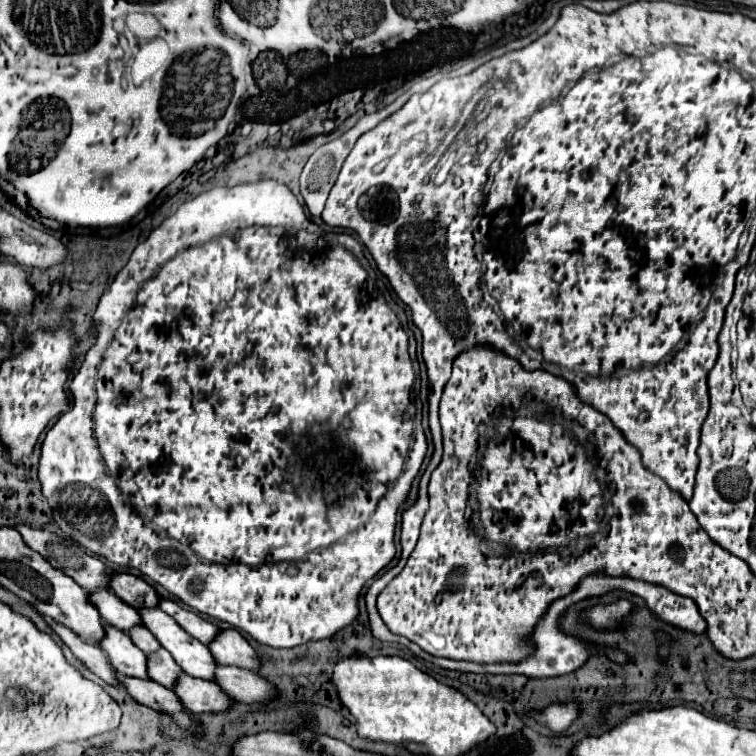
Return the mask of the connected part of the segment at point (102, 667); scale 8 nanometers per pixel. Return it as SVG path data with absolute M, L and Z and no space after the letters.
M43 615L43 621L59 635L59 639L71 649L71 653L89 669L93 671L97 677L101 677L103 681L119 687L115 683L115 669L107 663L107 655L103 655L103 651L99 651L99 645L89 645L85 643L75 631L71 631L69 627L55 623L53 619L49 619L47 615Z

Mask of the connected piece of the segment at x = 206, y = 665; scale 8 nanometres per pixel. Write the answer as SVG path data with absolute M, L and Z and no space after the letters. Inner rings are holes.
M159 607L139 609L139 617L143 625L153 633L153 637L161 643L161 647L173 655L175 663L183 671L211 681L211 673L215 671L215 661L211 659L207 645L199 643L197 639L191 639L191 635L187 635L175 623L175 619L171 619Z

